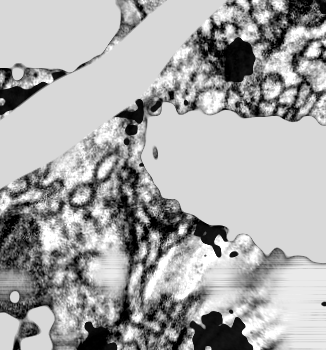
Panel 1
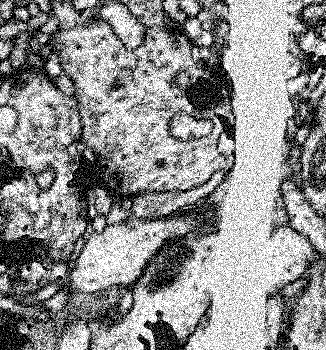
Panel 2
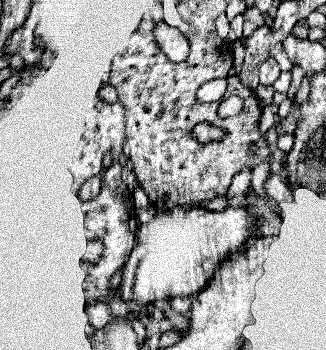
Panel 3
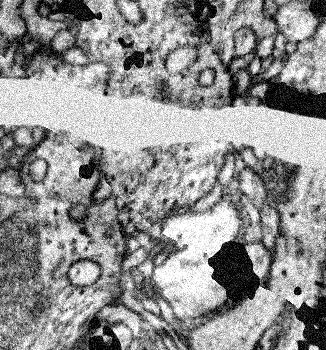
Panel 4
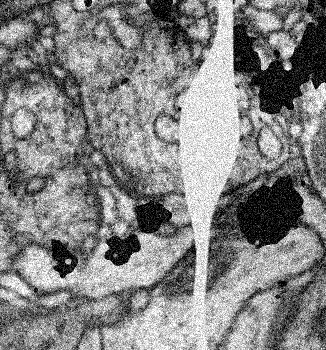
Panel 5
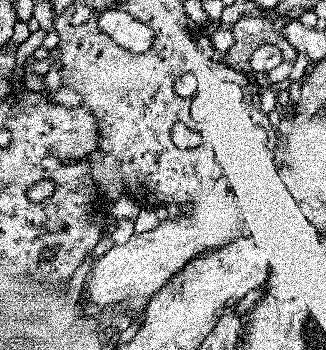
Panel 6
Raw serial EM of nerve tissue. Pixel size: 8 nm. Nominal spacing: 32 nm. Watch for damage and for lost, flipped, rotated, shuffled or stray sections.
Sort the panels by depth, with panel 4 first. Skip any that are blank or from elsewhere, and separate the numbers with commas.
4, 1, 3, 6, 2, 5

